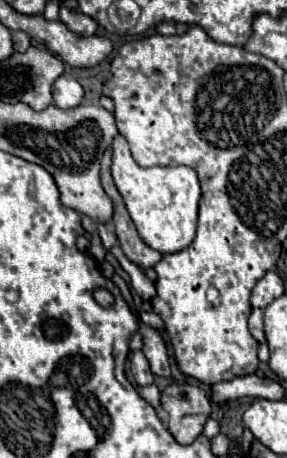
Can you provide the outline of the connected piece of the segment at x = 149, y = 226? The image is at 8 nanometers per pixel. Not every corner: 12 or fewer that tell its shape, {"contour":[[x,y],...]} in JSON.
{"contour":[[113,140],[111,172],[147,246],[193,242],[201,184],[189,166],[141,168]]}

